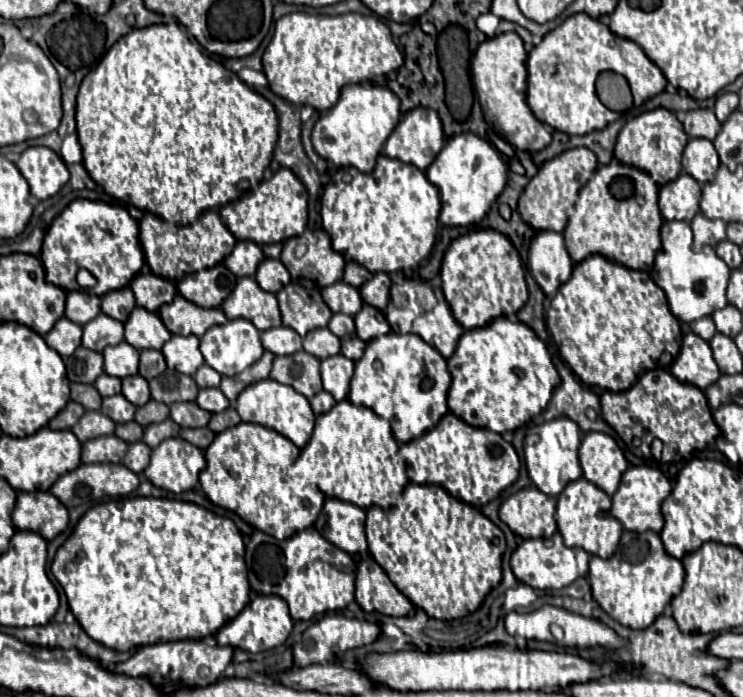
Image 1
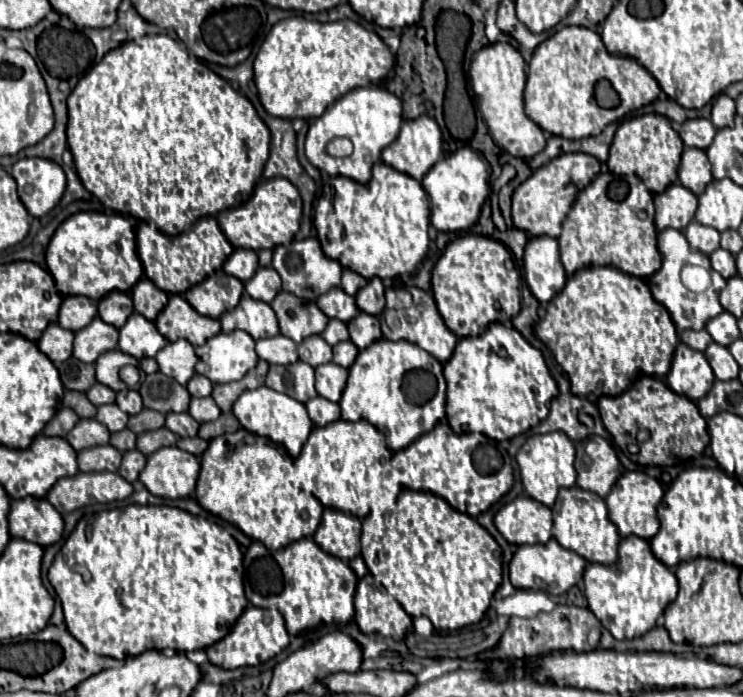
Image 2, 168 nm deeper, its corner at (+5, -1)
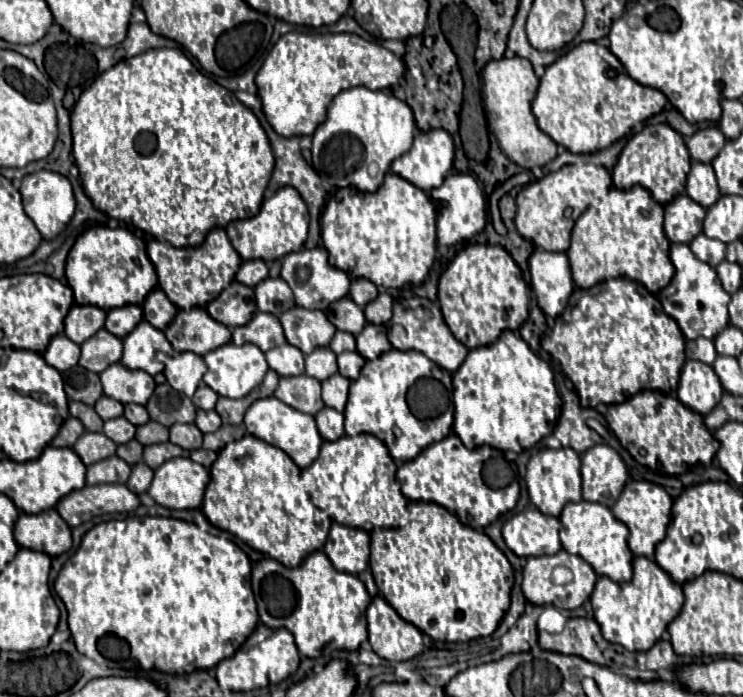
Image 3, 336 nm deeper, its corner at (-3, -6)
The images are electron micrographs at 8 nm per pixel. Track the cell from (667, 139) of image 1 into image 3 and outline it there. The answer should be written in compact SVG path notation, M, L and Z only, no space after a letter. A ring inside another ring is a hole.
M669 124L645 126L623 148L623 152L621 152L621 156L619 156L619 160L617 160L612 171L611 188L629 190L631 186L639 184L645 190L649 190L651 196L659 204L667 204L675 196L683 194L685 180L689 174L689 166L691 166L691 156L687 152L687 146L685 146L679 132L669 128Z

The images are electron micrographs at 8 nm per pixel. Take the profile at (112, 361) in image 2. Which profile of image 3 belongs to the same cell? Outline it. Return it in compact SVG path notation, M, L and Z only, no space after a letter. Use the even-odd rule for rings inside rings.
M111 364L99 376L103 384L103 394L123 404L145 406L155 390L155 382L147 372L127 370L121 364Z

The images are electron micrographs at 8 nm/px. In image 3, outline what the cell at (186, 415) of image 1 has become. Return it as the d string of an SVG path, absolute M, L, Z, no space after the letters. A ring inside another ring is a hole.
M173 424L169 428L169 442L191 452L199 450L203 444L203 434L195 424Z

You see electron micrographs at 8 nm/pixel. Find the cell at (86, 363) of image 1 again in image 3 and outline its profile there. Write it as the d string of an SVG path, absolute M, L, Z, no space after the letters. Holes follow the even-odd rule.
M81 366L69 368L63 374L63 384L65 384L65 392L69 400L79 400L89 406L95 406L95 402L103 396L99 376Z

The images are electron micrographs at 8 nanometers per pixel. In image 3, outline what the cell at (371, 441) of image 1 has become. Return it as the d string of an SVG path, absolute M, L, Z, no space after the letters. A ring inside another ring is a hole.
M361 434L343 436L337 442L323 442L319 458L309 468L301 470L301 480L305 492L309 492L311 504L325 510L337 524L371 532L375 528L397 528L407 508L395 472L397 464L385 444L371 434Z

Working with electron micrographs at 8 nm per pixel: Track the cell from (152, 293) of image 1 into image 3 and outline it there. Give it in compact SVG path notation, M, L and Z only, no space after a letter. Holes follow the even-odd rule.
M155 288L143 302L143 316L157 330L165 330L169 322L175 318L175 314L175 304L165 296L165 292L161 292L161 288Z

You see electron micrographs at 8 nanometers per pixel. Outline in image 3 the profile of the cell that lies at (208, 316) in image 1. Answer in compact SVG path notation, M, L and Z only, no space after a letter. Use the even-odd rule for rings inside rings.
M205 308L179 310L165 336L177 352L193 352L199 356L231 342L231 330L213 320Z

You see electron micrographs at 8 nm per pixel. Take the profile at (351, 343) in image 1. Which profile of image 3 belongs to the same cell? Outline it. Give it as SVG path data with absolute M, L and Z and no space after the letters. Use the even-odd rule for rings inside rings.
M343 352L337 356L337 364L339 364L339 374L349 378L349 380L357 380L365 360L361 358L359 352Z

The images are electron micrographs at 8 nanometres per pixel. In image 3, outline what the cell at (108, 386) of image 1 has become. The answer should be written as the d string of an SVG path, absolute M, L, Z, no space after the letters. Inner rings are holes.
M101 396L101 400L97 400L97 404L95 404L95 412L103 420L119 418L119 416L123 416L123 404L117 404L117 400L113 400L109 396Z

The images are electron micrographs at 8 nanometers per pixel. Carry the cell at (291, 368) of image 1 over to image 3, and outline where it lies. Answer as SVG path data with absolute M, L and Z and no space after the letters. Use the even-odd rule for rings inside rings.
M305 374L293 376L293 378L279 378L275 396L281 402L289 404L291 408L311 416L315 416L321 408L325 408L321 400L321 384Z

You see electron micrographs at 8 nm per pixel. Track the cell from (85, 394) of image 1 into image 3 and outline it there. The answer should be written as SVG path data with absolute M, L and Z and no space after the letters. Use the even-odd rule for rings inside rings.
M69 402L69 414L73 418L79 418L85 426L87 432L101 432L103 430L103 420L97 416L97 412L81 402Z

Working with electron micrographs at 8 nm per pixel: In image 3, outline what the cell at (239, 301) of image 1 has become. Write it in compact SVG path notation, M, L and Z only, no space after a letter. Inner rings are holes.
M255 312L249 324L233 328L233 344L255 344L263 352L285 344L285 334L277 316L269 316L267 312Z

